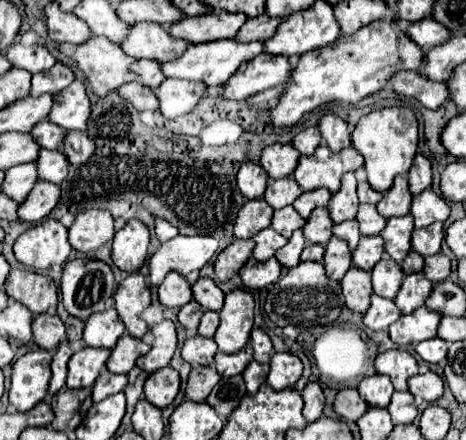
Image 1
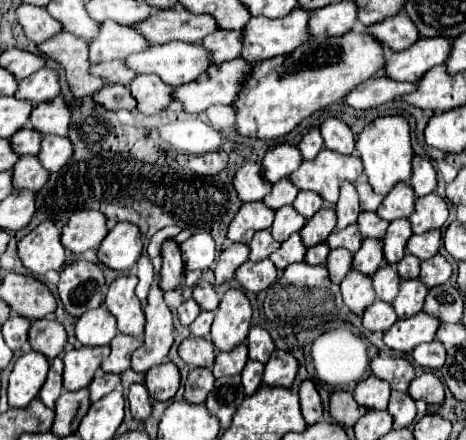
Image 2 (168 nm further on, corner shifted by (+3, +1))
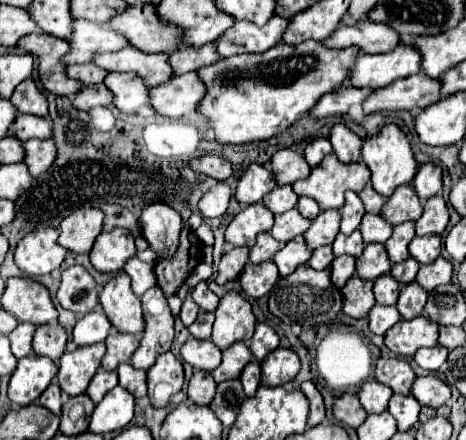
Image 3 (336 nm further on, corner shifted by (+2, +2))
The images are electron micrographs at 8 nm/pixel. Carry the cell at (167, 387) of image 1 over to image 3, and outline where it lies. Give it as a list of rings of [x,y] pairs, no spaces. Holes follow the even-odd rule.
[[[171,352],[161,354],[157,358],[157,362],[147,372],[147,384],[149,384],[151,404],[155,408],[167,406],[171,402],[171,398],[183,386],[183,366],[181,366],[181,362]]]

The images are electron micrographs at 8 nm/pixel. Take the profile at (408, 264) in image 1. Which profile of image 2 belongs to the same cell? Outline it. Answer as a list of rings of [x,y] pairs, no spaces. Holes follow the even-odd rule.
[[[406,253],[404,259],[398,263],[398,275],[400,279],[416,279],[420,273],[420,259]]]

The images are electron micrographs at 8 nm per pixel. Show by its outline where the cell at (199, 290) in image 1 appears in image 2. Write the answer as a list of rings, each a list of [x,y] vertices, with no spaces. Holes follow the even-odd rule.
[[[200,281],[196,287],[194,287],[194,301],[206,309],[206,311],[216,311],[218,303],[220,303],[220,297],[216,295],[216,291],[212,289],[212,285],[208,281]]]

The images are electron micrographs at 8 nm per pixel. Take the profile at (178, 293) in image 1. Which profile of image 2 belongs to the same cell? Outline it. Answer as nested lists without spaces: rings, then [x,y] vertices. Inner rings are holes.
[[[166,239],[162,245],[162,291],[172,291],[184,281],[184,263],[180,245],[174,239]]]

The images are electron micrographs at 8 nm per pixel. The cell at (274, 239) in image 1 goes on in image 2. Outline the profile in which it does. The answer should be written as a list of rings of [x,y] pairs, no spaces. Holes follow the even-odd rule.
[[[268,229],[258,231],[250,243],[250,261],[262,261],[270,257],[270,253],[274,253],[278,247],[280,243],[270,235]]]

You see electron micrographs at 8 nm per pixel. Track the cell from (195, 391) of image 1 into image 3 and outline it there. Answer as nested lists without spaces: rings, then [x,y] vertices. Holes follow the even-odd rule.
[[[195,370],[193,376],[191,376],[191,380],[189,380],[189,388],[187,388],[189,400],[195,402],[195,404],[209,404],[213,400],[215,386],[217,384],[215,384],[211,372]]]

